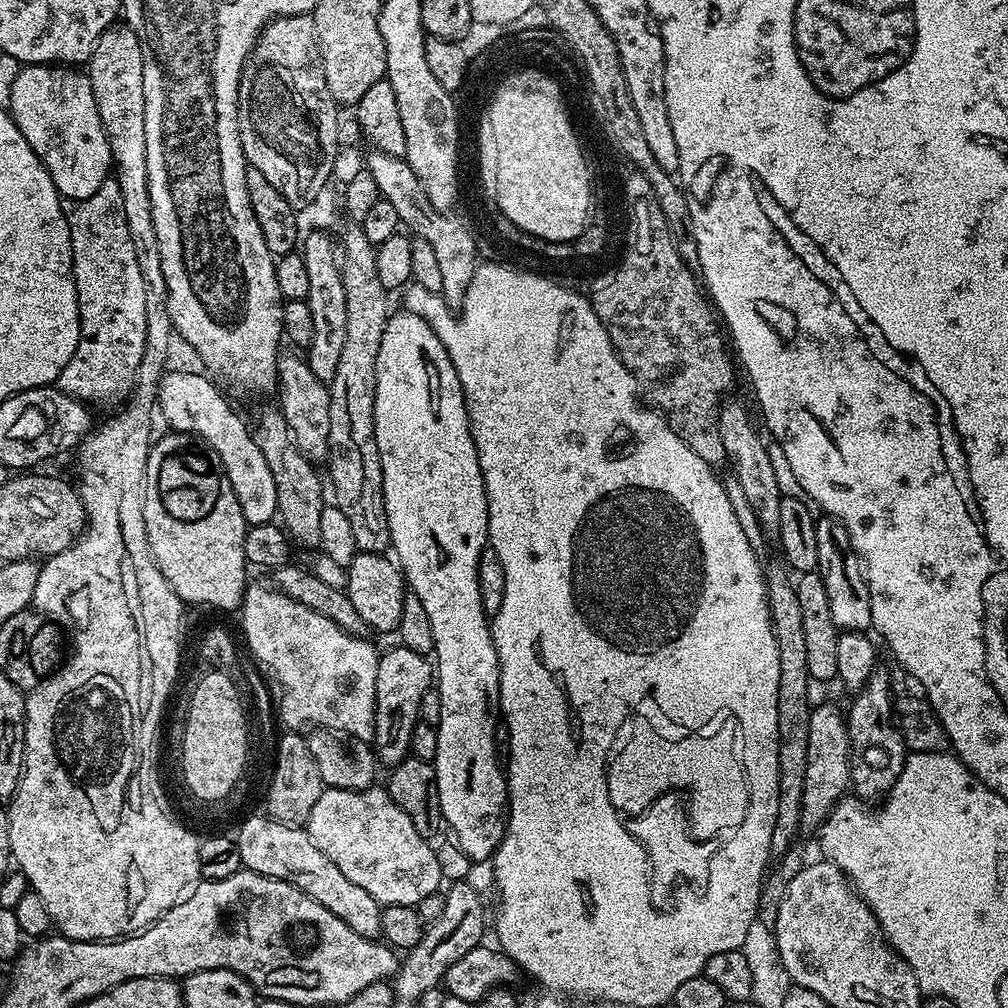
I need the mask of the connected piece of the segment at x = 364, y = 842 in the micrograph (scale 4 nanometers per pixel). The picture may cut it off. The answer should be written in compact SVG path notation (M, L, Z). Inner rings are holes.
M325 787L318 802L314 802L314 810L310 810L306 830L314 846L318 846L350 882L362 886L362 890L382 906L414 906L429 894L441 891L436 848L428 845L431 844L429 837L414 830L414 822L398 810L387 787L363 790Z

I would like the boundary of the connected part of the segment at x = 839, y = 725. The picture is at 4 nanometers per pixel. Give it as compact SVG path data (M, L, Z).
M816 704L809 714L809 745L806 749L805 786L800 816L800 827L804 832L815 833L828 819L834 805L845 799L852 783L851 754L845 713L841 709L839 712L832 704Z

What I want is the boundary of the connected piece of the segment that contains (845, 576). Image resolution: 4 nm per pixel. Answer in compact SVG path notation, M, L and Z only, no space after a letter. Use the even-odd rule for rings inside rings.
M824 514L817 519L818 562L816 563L822 582L826 582L826 594L830 601L830 615L836 627L850 632L868 632L872 628L870 614L870 590L864 577L864 565L858 553L852 549L848 532L841 520Z

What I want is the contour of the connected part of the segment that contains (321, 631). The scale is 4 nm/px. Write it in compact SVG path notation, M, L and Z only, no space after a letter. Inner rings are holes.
M249 583L244 593L244 640L248 648L272 671L284 693L280 696L280 720L288 730L303 729L303 724L335 730L356 736L357 741L371 741L374 734L374 682L378 682L378 662L381 653L364 636L351 636L346 630L334 626L330 618L322 618L310 606L302 606L294 598L277 592L271 586Z

